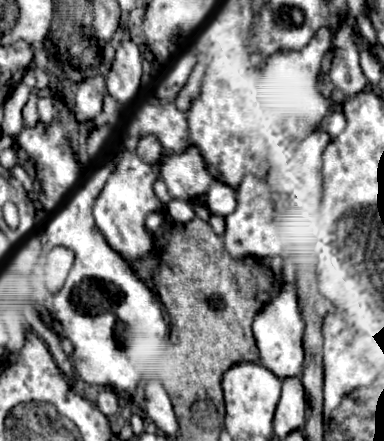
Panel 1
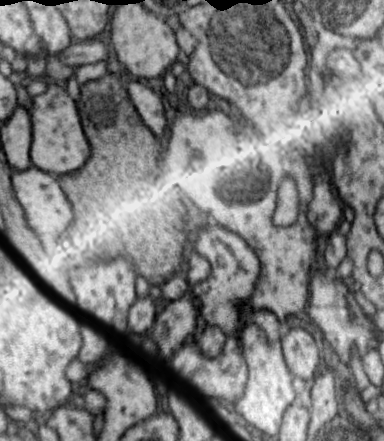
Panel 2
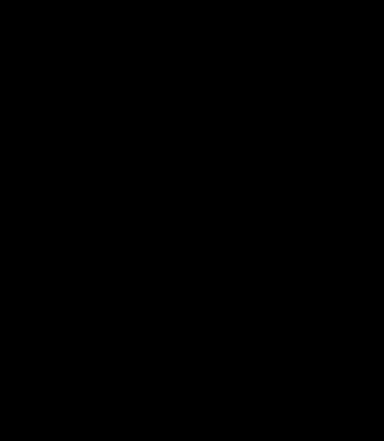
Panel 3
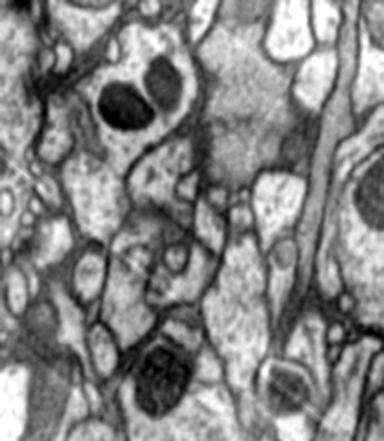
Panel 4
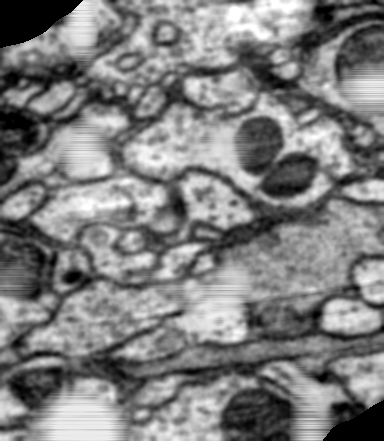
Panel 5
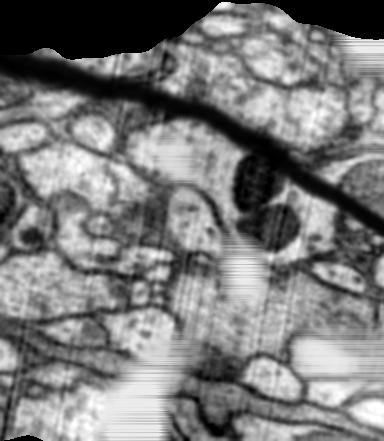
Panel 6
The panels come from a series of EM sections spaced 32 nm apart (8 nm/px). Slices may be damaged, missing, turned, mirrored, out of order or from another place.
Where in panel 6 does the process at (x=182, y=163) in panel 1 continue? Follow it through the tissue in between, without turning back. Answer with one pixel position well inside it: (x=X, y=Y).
(x=136, y=259)

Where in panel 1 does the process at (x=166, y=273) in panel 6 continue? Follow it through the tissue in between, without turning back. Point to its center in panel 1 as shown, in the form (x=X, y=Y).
(x=181, y=211)

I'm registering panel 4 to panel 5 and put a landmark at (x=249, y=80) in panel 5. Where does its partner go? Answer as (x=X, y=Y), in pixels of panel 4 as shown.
(x=60, y=94)

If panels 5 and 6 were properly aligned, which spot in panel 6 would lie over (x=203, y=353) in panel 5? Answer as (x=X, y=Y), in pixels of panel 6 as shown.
(x=117, y=361)

